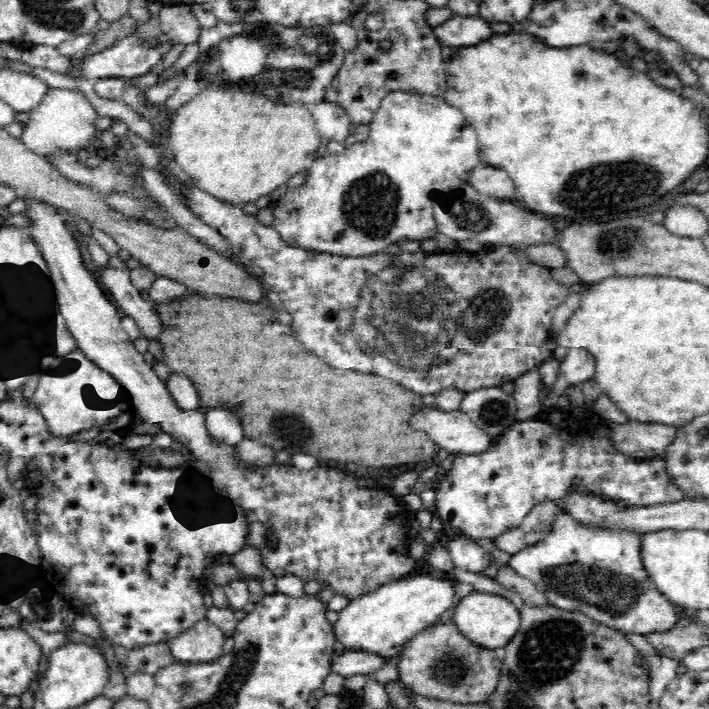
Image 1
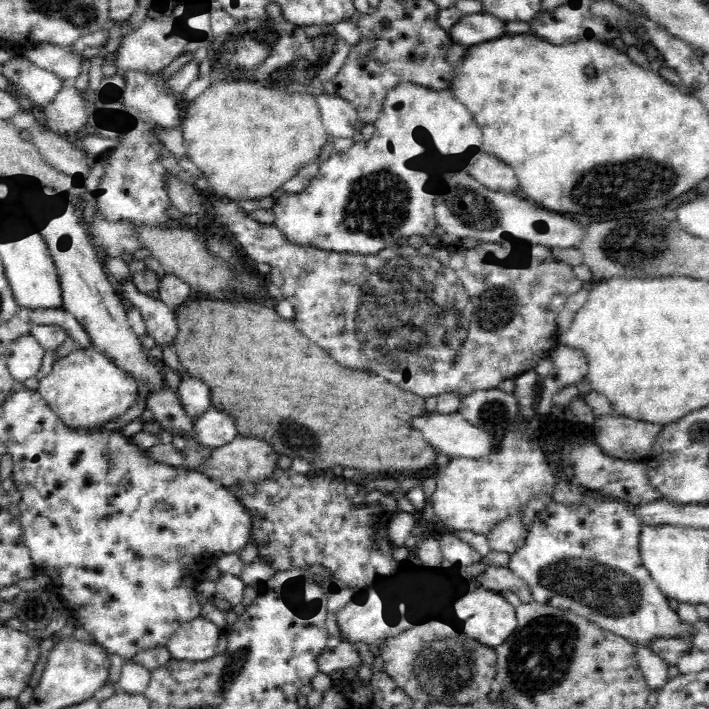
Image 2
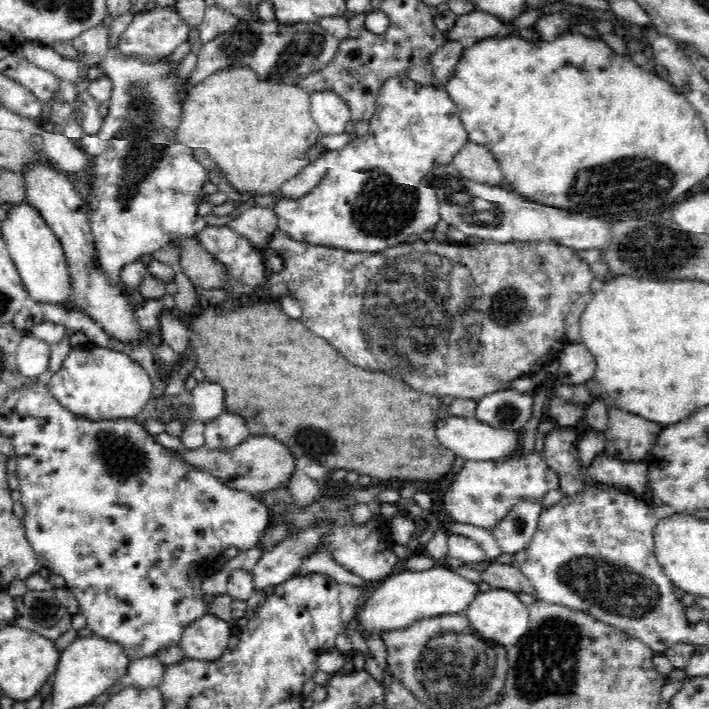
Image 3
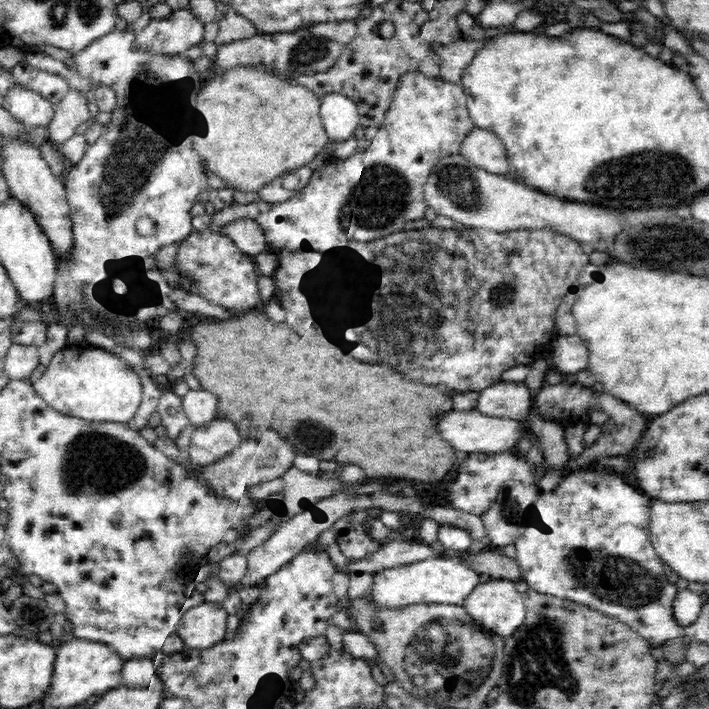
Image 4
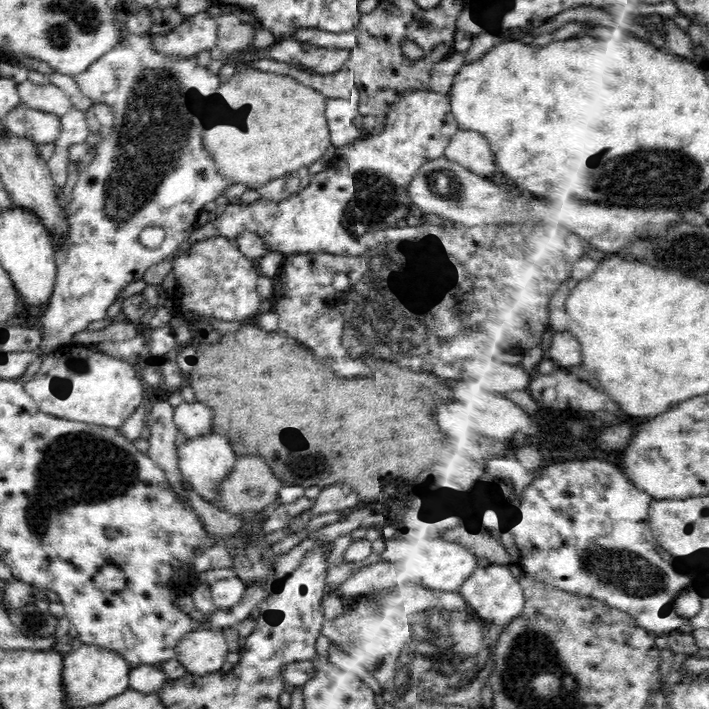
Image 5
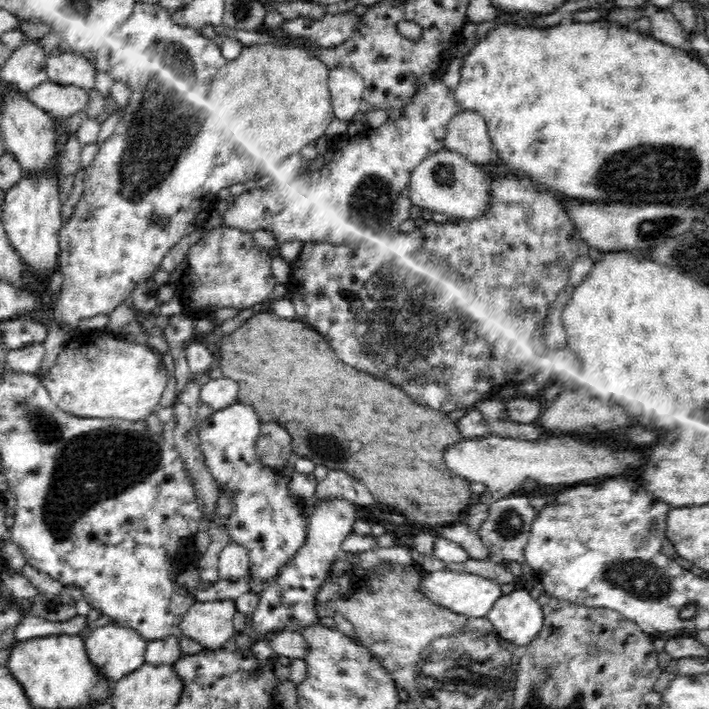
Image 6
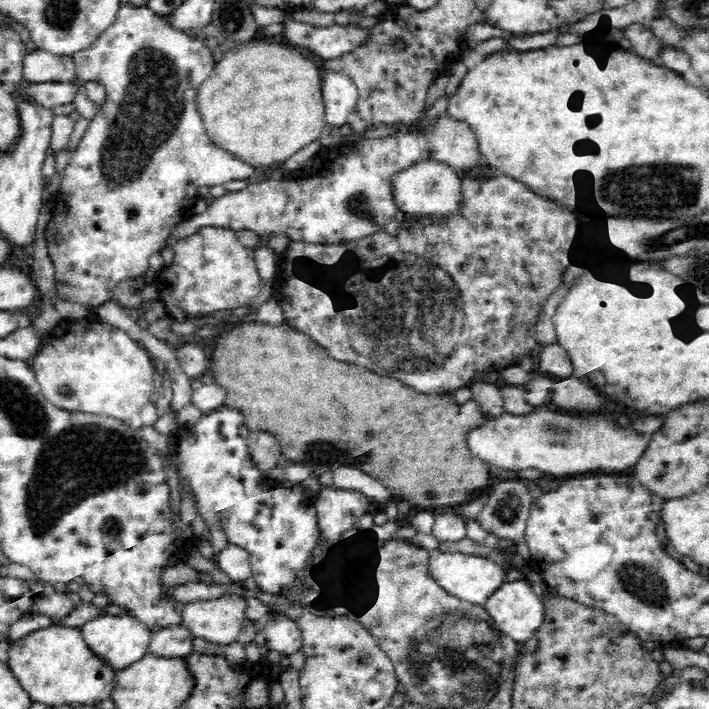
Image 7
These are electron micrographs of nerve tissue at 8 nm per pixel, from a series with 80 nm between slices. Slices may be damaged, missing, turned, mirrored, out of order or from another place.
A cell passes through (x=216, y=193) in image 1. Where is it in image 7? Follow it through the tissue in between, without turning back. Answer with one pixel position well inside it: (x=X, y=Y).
(x=263, y=103)

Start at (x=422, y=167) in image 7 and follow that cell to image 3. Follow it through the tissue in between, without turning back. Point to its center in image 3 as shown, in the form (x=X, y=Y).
(x=475, y=207)

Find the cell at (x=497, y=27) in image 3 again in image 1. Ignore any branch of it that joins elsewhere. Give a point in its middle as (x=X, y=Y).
(x=456, y=32)

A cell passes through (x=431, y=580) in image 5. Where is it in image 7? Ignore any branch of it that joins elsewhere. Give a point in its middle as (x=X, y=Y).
(x=469, y=578)

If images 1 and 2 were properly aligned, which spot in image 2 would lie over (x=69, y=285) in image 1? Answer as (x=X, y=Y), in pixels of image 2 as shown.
(x=76, y=284)

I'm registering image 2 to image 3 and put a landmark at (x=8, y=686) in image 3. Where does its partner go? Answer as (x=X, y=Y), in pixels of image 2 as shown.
(x=0, y=685)

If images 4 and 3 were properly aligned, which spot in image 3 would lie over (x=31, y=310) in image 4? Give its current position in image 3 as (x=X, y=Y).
(x=43, y=304)

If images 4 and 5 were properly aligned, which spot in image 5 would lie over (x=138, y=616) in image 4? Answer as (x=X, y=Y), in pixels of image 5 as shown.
(x=139, y=628)

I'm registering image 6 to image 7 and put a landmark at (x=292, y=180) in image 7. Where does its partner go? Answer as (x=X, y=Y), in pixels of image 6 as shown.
(x=302, y=174)

